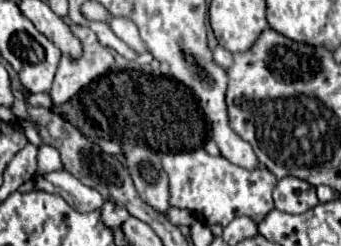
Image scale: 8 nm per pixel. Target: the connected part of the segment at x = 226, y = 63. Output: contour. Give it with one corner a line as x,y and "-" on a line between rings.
223,47
213,49
213,59
215,59
223,69
229,69
231,63
233,63
233,55
231,55
227,49
223,49

